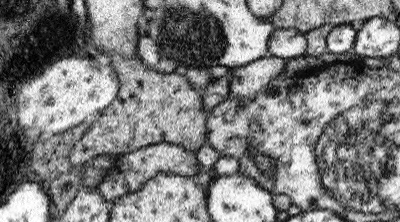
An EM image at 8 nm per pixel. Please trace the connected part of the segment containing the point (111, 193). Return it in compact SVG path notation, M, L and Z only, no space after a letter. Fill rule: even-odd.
M161 142L129 152L128 155L118 156L113 168L114 173L108 174L108 177L105 177L104 181L100 182L97 186L97 191L101 193L101 197L104 200L113 203L115 200L120 199L121 196L140 190L150 179L153 179L158 174L165 173L192 177L201 171L202 166L198 163L196 154L190 149L179 144Z

